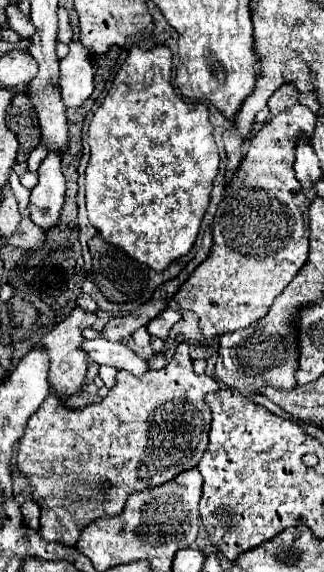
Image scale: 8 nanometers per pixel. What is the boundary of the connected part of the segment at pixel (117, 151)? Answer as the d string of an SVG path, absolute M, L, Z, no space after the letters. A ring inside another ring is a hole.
M132 46L126 62L116 74L102 106L94 114L88 132L90 162L86 168L86 210L90 224L100 236L128 252L152 270L162 272L168 264L190 252L206 214L212 182L218 174L218 148L202 102L188 102L176 96L170 82L172 52L166 46L142 50Z

